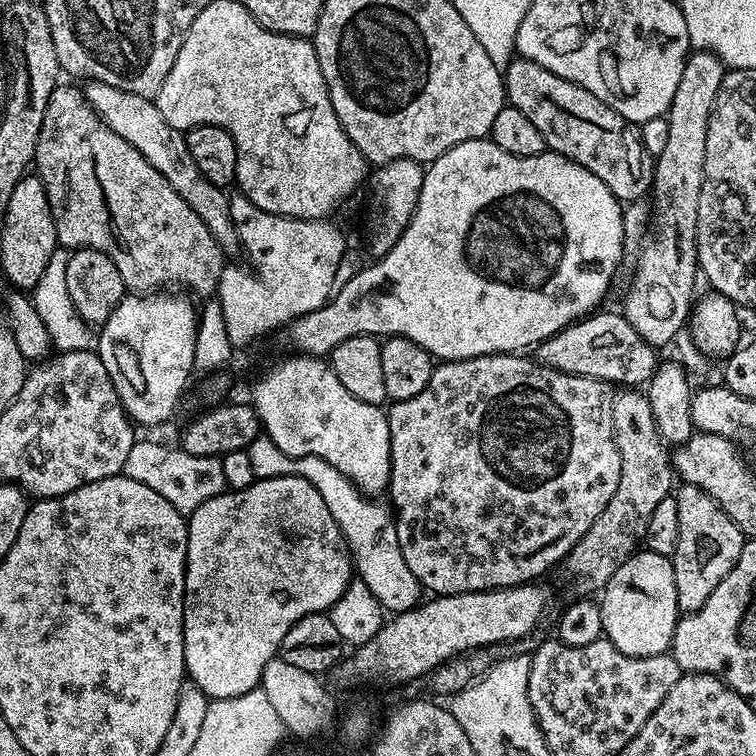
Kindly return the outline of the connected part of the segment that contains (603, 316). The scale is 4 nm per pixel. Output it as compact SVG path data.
M619 311L599 312L589 314L561 332L555 332L549 340L543 340L537 349L543 367L571 376L589 376L592 380L613 380L620 384L616 386L640 386L640 383L648 382L658 365L657 349L636 333L627 316Z

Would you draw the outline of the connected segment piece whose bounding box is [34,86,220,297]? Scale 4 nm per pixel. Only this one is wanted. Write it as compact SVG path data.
M57 86L50 94L36 147L34 168L44 183L52 219L56 222L56 238L63 247L69 250L103 249L118 266L129 289L136 284L148 285L148 280L158 280L163 285L180 279L200 296L211 297L217 291L220 275L216 273L216 251L220 246L212 248L217 237L208 240L208 235L213 232L211 227L204 232L208 224L200 228L205 217L196 213L199 211L192 204L184 208L188 201L180 204L183 198L176 200L178 193L172 196L175 190L168 179L154 170L154 166L150 166L150 162L146 162L146 158L142 158L142 154L134 150L126 138L114 134L90 103L89 97L87 100L78 89Z

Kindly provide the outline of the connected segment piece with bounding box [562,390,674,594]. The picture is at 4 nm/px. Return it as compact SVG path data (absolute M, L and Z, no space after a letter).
M620 390L611 397L612 401L612 436L616 440L616 454L618 457L619 472L616 477L616 489L606 502L602 514L586 530L583 538L570 549L568 555L562 561L564 568L564 580L573 584L580 594L596 594L608 583L609 578L618 570L622 561L627 560L633 552L637 551L638 545L643 541L644 531L650 522L650 514L654 514L654 506L662 502L673 491L672 480L674 481L674 469L668 450L664 450L662 437L657 429L655 416L651 412L650 402L647 395L640 390Z

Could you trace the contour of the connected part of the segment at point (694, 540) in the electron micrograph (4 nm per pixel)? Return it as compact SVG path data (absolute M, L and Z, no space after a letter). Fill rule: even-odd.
M691 486L681 489L681 492L675 493L678 502L678 542L670 559L674 566L677 609L691 614L697 612L705 598L716 589L716 581L730 574L738 562L746 537L711 496L698 494L697 489Z

